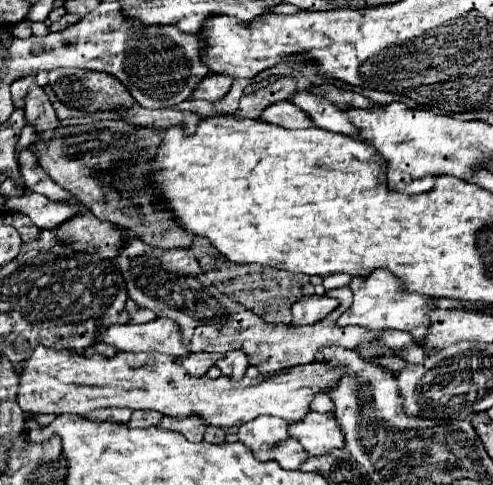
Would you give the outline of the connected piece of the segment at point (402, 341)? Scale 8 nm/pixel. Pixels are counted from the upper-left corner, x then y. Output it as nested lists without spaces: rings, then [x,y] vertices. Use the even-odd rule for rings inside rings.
[[[391,330],[391,332],[379,332],[379,334],[381,334],[383,342],[385,342],[391,350],[399,350],[399,348],[403,348],[403,346],[407,346],[407,344],[413,342],[413,338],[411,338],[407,332]]]

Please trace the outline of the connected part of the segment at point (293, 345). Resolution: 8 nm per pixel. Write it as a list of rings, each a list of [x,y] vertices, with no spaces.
[[[129,230],[127,244],[121,248],[117,258],[117,268],[121,270],[129,298],[139,306],[157,312],[161,318],[169,318],[181,326],[183,344],[191,352],[229,352],[243,350],[251,366],[257,366],[261,374],[279,372],[299,364],[309,364],[317,350],[323,346],[343,346],[359,348],[359,342],[371,336],[371,330],[359,326],[339,328],[337,319],[353,301],[352,291],[348,286],[327,291],[327,295],[337,299],[340,305],[327,318],[311,326],[285,326],[285,324],[267,324],[261,316],[253,314],[239,302],[225,298],[215,286],[203,282],[203,270],[197,266],[197,260],[189,248],[179,248],[179,260],[175,258],[177,250],[163,250],[141,242],[131,236]]]

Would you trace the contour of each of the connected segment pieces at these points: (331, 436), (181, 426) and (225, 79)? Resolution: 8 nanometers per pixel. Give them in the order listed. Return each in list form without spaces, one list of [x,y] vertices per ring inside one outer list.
[[[309,412],[305,420],[289,426],[289,434],[295,436],[311,456],[321,456],[333,448],[343,448],[343,432],[331,412]]]
[[[163,416],[163,420],[157,424],[159,428],[165,430],[173,430],[183,434],[187,440],[191,442],[201,442],[203,440],[203,432],[205,432],[205,424],[201,418],[197,416],[189,416],[189,418],[171,418],[171,416]]]
[[[209,74],[205,80],[199,82],[199,88],[193,92],[193,98],[201,98],[201,100],[217,102],[217,100],[225,98],[225,94],[229,92],[231,84],[233,84],[233,78],[231,78],[231,76]]]

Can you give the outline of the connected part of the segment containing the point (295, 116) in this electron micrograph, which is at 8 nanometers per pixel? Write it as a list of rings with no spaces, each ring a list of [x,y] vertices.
[[[283,100],[277,104],[271,104],[267,110],[263,110],[263,120],[275,126],[283,128],[311,128],[313,120],[295,104]]]

